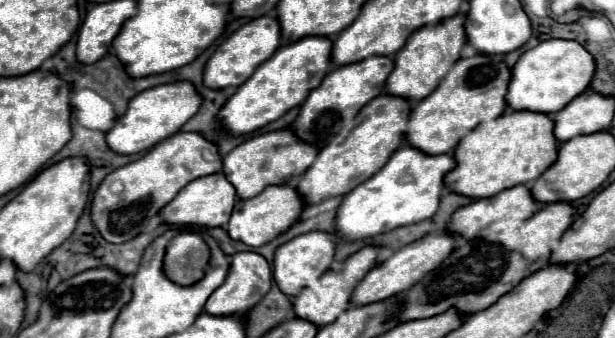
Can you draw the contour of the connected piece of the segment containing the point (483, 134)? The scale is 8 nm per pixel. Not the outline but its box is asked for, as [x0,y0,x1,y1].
[444,109,558,199]

